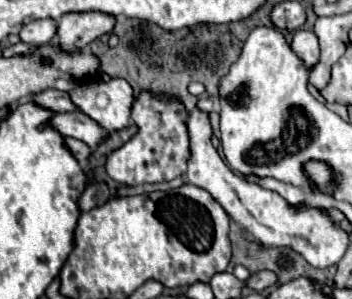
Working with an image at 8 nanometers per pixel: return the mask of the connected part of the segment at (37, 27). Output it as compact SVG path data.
M37 19L27 23L23 31L19 33L21 41L27 45L43 45L53 41L57 35L57 21L55 19Z

